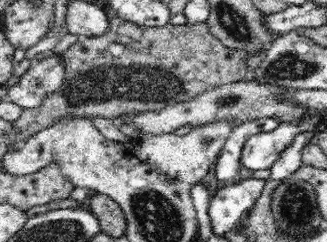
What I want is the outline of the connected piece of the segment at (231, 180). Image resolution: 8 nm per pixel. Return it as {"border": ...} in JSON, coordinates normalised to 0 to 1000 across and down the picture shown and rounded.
{"border":[[[813,483],[804,496],[758,500],[713,529],[657,665],[664,748],[682,748],[691,769],[728,764],[737,752],[734,649],[752,579],[774,558],[847,533],[853,517],[844,496],[823,496]]]}

